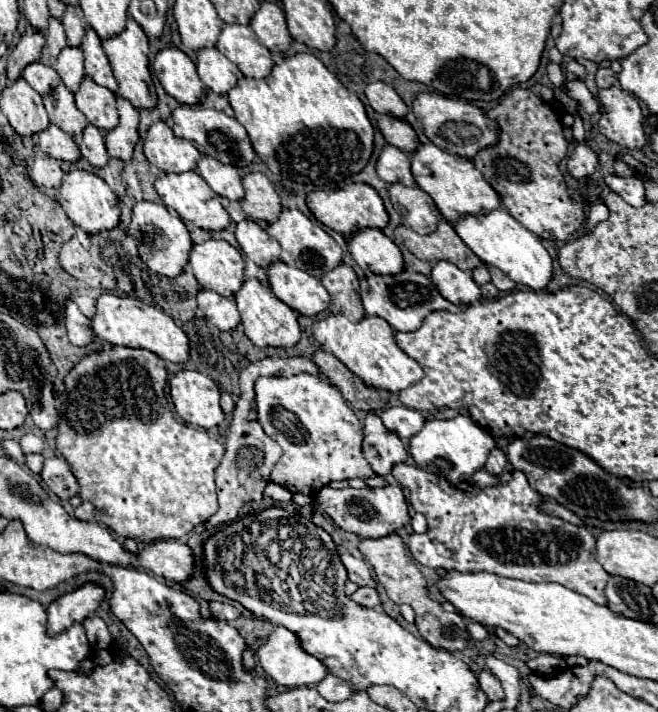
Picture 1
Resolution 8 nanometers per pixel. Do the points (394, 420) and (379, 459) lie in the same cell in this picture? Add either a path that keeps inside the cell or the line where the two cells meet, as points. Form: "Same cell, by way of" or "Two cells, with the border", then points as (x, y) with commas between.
Two cells, with the border (379, 413), (384, 427), (392, 431), (392, 433), (396, 433), (406, 443)

